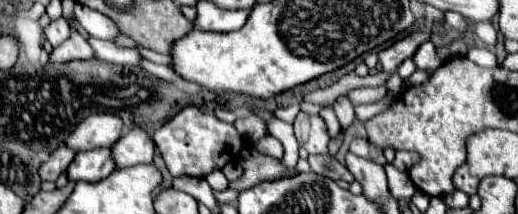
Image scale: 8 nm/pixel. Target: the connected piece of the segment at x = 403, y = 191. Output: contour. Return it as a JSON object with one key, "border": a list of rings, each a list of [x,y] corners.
{"border":[[[387,163],[384,166],[387,179],[389,179],[389,189],[393,197],[403,197],[403,195],[413,195],[415,185],[411,185],[411,179],[407,173],[401,173],[393,167],[392,163]]]}

